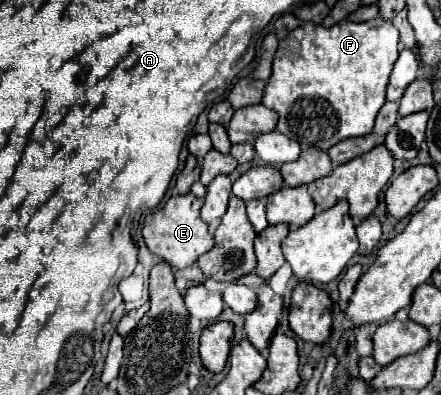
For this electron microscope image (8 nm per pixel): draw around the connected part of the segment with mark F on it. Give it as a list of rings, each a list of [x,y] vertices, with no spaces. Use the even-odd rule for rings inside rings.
[[[379,17],[365,23],[353,23],[343,19],[329,29],[317,23],[303,23],[279,41],[273,57],[273,73],[265,87],[263,105],[277,111],[277,129],[293,137],[301,147],[317,147],[327,151],[343,139],[361,137],[373,129],[373,121],[381,105],[385,103],[389,73],[399,55],[399,31],[393,27],[393,23]]]

